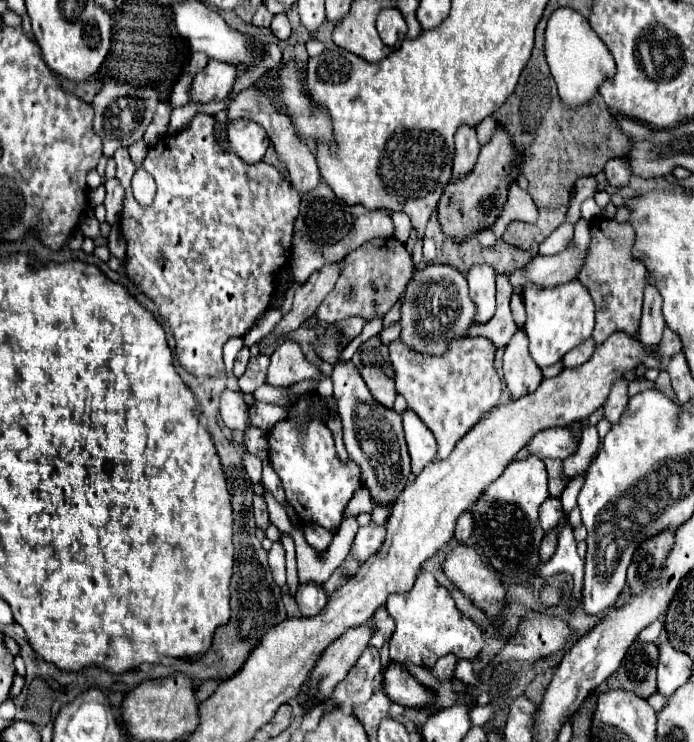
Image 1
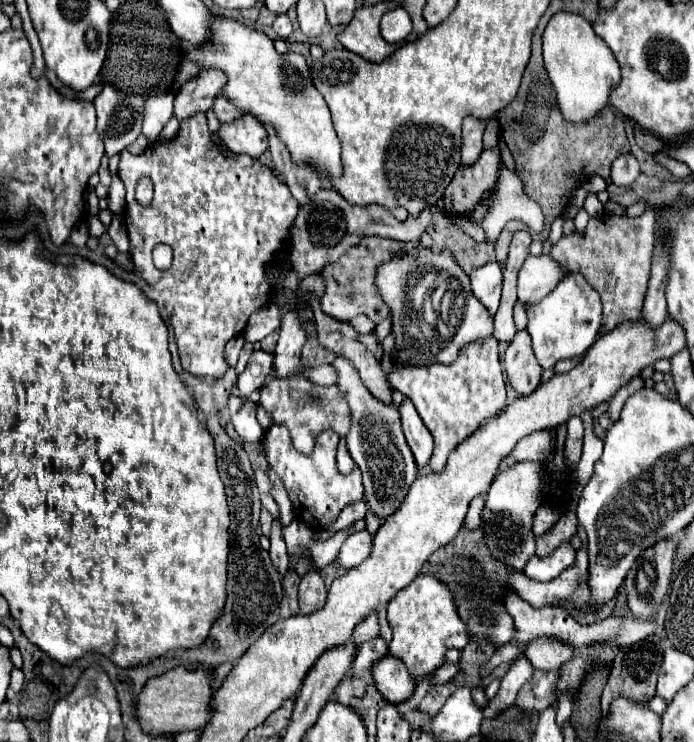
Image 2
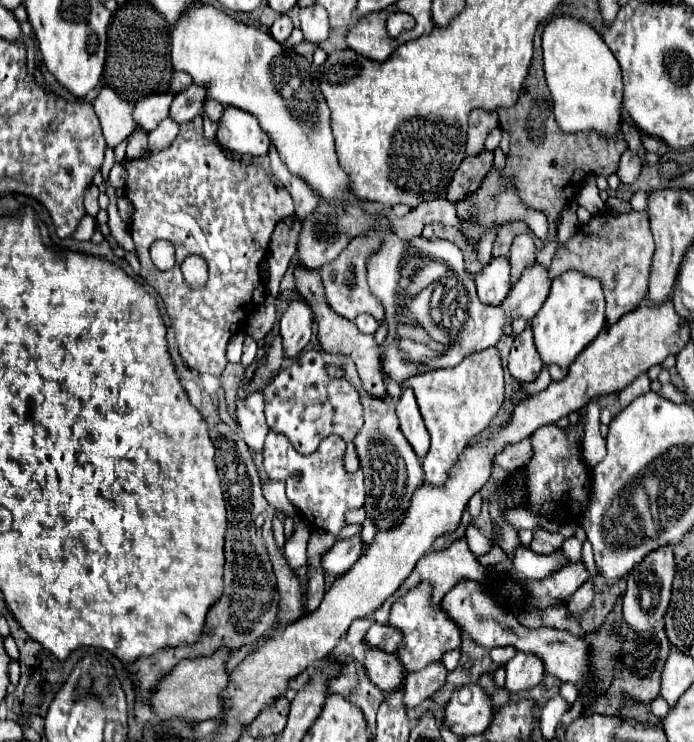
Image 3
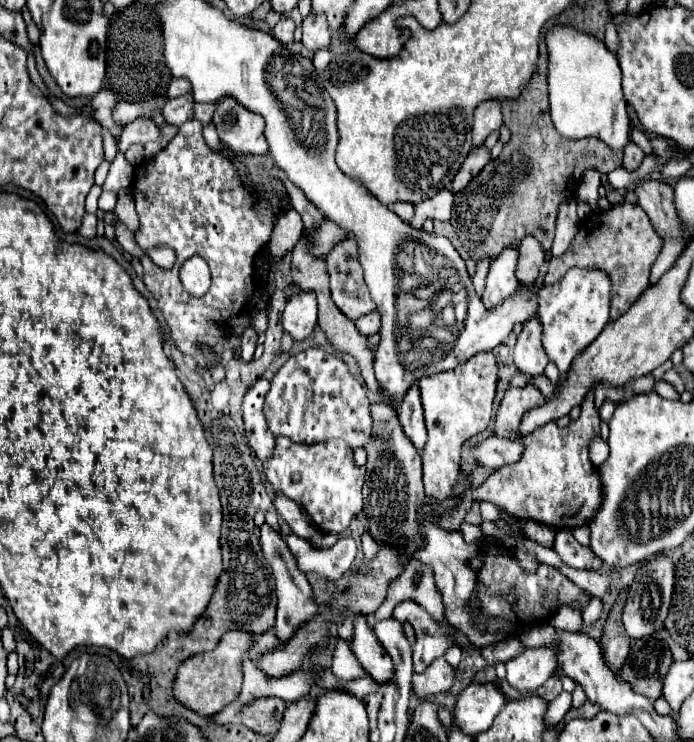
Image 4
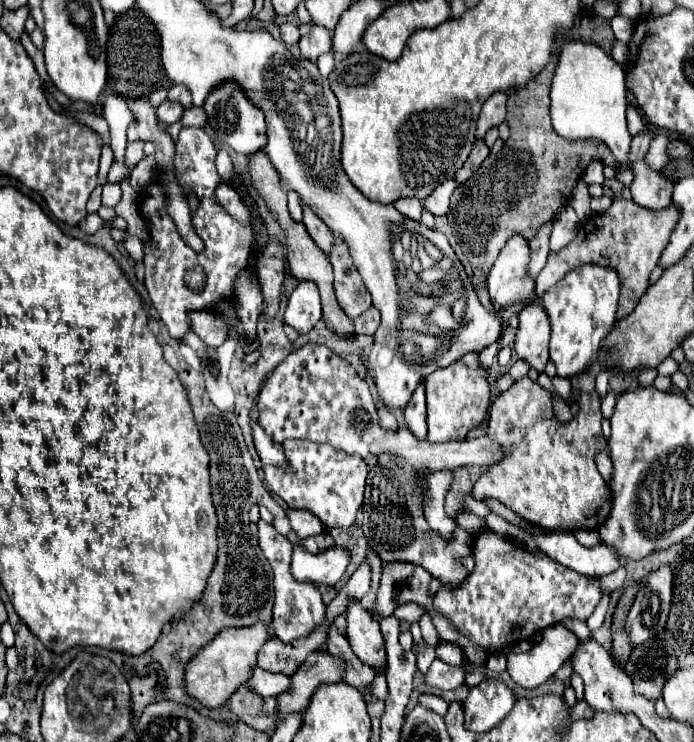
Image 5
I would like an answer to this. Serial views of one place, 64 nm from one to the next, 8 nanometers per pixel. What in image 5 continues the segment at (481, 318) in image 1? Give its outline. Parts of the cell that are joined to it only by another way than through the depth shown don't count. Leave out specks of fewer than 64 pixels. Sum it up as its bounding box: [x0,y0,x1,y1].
[488,236,536,310]

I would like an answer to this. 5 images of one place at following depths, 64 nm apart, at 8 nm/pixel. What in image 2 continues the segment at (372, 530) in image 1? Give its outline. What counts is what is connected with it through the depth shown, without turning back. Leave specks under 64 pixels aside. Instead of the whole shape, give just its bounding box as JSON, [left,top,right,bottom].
[332,530,372,568]

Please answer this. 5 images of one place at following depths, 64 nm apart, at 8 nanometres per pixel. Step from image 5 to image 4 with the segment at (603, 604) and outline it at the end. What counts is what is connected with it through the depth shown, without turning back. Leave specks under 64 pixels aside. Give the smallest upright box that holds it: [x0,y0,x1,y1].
[584,598,602,626]

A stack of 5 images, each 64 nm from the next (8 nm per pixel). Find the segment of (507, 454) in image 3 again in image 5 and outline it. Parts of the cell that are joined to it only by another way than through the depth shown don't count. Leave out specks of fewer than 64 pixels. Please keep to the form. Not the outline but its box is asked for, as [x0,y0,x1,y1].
[256,342,502,474]

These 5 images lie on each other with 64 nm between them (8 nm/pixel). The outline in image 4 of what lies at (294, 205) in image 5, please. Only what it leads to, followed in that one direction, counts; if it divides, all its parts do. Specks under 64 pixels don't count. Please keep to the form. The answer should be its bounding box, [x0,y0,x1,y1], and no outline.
[270,206,304,256]

